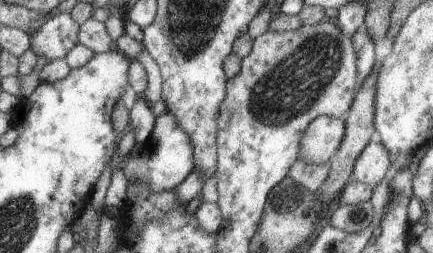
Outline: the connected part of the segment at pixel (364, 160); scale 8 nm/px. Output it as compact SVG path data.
M378 139L371 140L358 155L352 177L358 182L375 187L386 176L392 162L391 154L382 142Z

